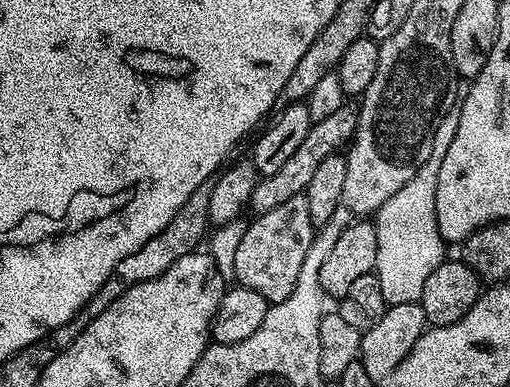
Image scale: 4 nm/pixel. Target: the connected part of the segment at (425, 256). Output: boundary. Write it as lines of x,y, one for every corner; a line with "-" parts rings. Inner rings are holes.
446,119
441,122
435,131
427,163
423,163
423,167
419,167
416,175
403,188
395,191
395,195
391,195
391,199
387,199
387,203
383,203
383,207
376,211
379,251
375,272
389,305
420,302
423,283
427,283
427,275
431,275
431,271
435,271
435,267
439,267
442,261
446,260
447,242
441,237
435,215
435,187
443,155
447,155
447,147
451,147
451,139
455,139
456,130
456,120

